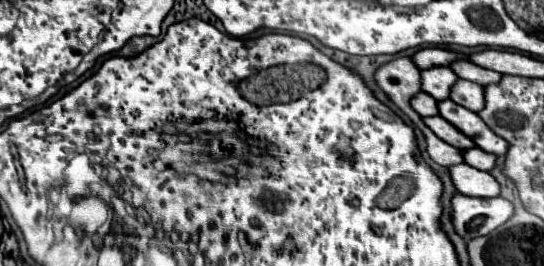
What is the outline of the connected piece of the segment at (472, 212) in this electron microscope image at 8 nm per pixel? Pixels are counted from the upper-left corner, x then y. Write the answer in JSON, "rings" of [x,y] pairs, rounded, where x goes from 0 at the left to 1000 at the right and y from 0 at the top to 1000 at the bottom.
{"rings":[[[838,733],[831,748],[835,853],[857,906],[879,883],[897,883],[915,846],[930,838],[938,808],[945,808],[945,771],[938,771],[934,748],[923,741],[882,748]]]}

